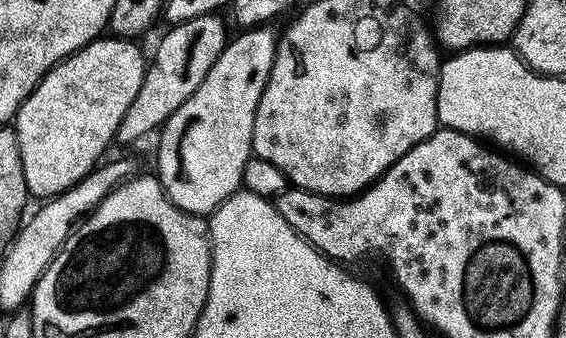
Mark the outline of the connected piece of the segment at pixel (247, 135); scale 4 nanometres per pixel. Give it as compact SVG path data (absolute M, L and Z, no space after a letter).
M273 28L246 29L238 33L229 45L225 47L223 56L211 68L198 92L191 100L171 116L159 131L161 143L157 146L157 171L167 197L179 209L188 214L212 216L216 214L223 203L242 189L245 181L245 169L249 159L254 157L253 137L255 136L255 116L259 104L263 100L263 92L267 92L271 72L277 59L278 31Z

